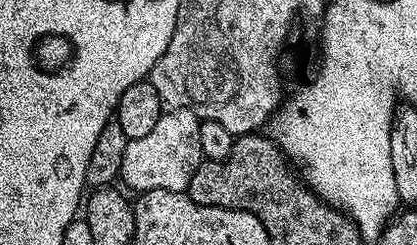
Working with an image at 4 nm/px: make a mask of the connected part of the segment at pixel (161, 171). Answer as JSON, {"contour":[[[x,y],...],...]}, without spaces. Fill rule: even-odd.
{"contour":[[[191,109],[166,110],[146,135],[130,139],[127,153],[123,153],[120,182],[125,182],[124,186],[133,193],[151,189],[188,192],[191,177],[203,162],[199,145],[200,123]]]}

